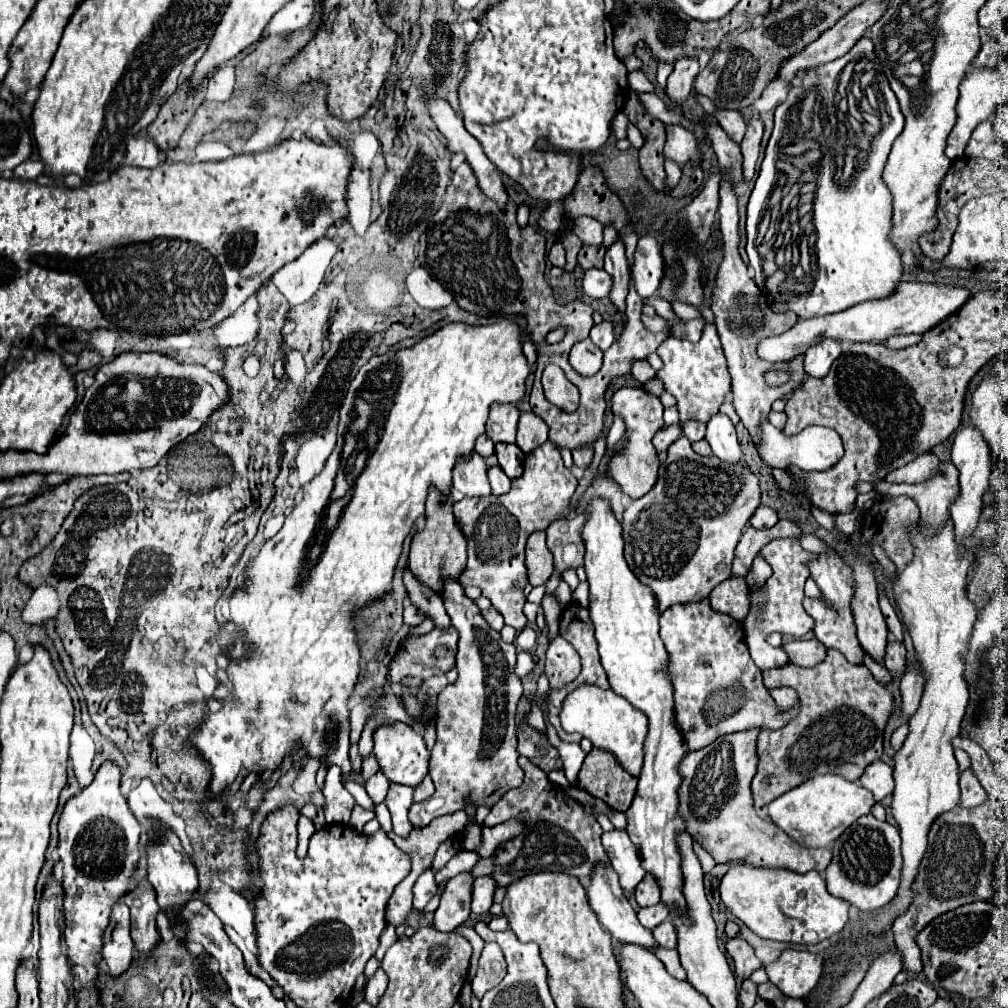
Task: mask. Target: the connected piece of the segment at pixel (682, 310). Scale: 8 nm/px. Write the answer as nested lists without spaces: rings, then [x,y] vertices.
[[[673,303],[673,311],[675,311],[677,317],[683,319],[683,321],[687,321],[687,319],[701,319],[701,317],[703,317],[697,307],[685,305],[685,303]]]

